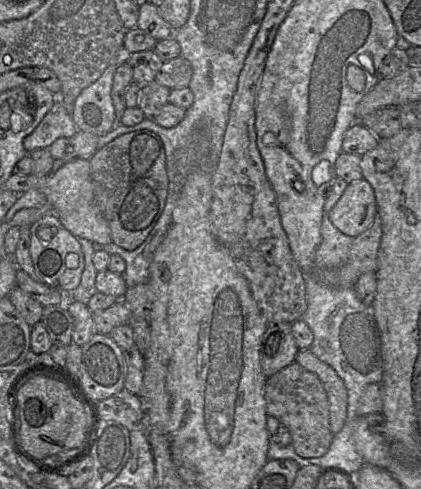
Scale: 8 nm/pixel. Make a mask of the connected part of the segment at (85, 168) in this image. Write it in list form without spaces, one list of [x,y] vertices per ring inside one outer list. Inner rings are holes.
[[[72,159],[58,170],[45,176],[12,174],[1,187],[17,194],[23,194],[30,189],[42,192],[47,202],[53,207],[55,215],[62,225],[76,238],[84,238],[95,244],[112,243],[108,222],[95,203],[93,183],[91,179],[90,160]]]

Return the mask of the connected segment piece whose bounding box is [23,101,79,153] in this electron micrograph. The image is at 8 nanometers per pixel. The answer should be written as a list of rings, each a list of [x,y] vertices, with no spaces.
[[[56,101],[36,129],[23,140],[27,153],[47,148],[58,138],[71,138],[79,129],[62,102]]]

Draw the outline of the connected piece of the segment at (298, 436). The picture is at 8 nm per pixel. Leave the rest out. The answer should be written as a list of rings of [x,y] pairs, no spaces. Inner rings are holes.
[[[293,361],[272,376],[265,384],[267,415],[277,418],[291,436],[290,446],[302,458],[318,458],[329,449],[333,434],[329,428],[329,403],[323,385],[316,374]]]

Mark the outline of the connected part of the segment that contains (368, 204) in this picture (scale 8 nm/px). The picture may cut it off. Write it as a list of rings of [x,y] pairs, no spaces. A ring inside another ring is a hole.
[[[360,179],[347,186],[328,217],[341,233],[356,238],[373,224],[377,210],[373,187]]]

